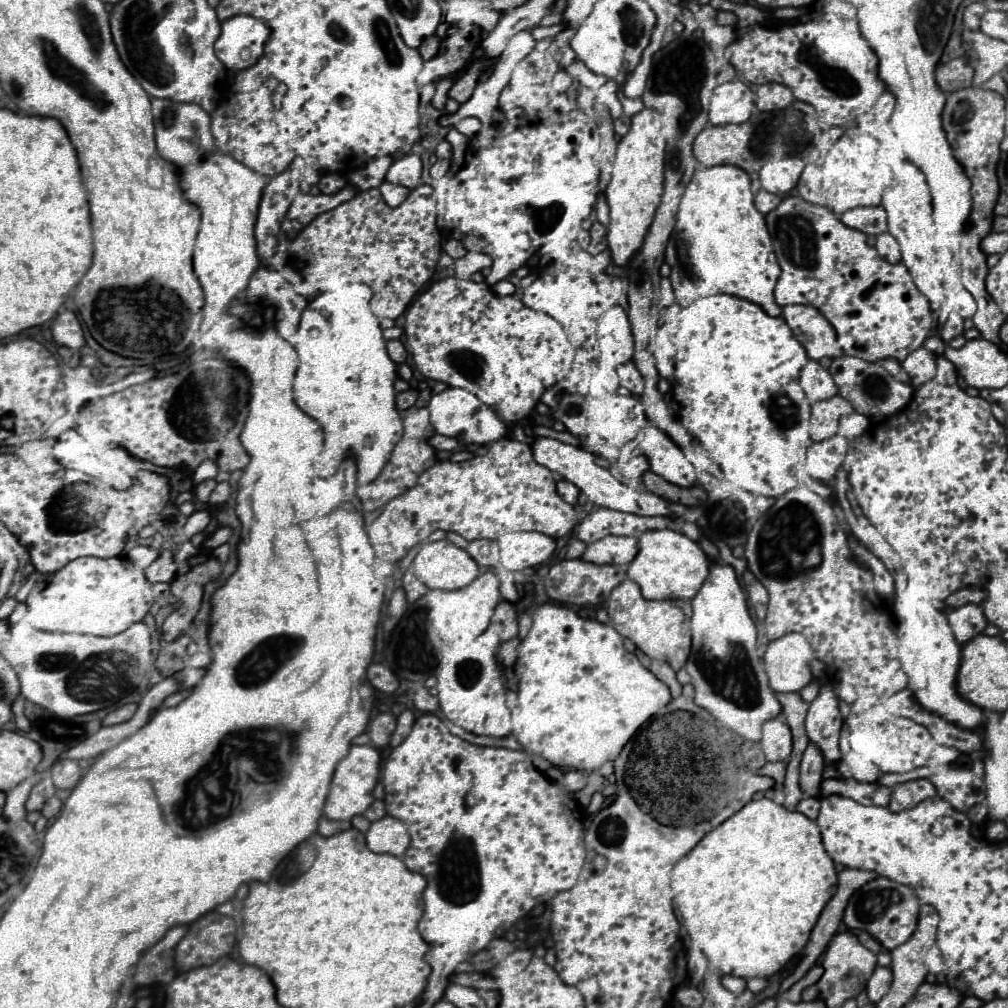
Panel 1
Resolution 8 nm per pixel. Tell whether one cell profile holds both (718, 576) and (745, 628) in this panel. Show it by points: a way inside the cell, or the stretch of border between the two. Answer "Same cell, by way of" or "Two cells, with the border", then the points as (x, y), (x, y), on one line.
Same cell, by way of (721, 605)

